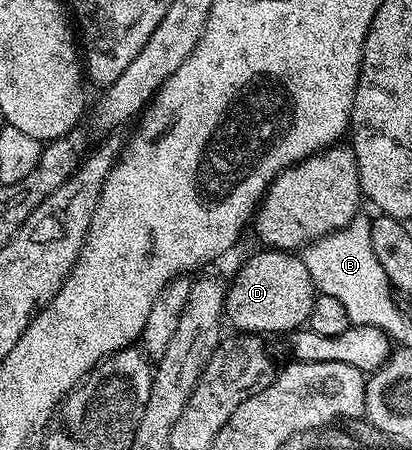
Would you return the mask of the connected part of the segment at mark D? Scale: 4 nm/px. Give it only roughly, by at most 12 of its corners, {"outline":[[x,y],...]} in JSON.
{"outline":[[264,248],[226,286],[243,335],[290,335],[317,290],[302,256]]}

